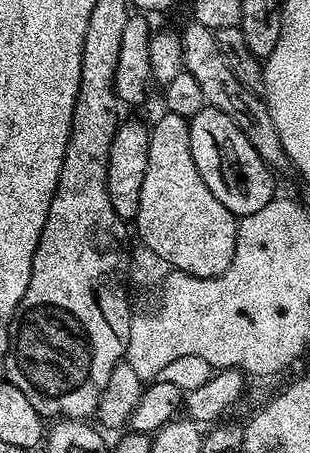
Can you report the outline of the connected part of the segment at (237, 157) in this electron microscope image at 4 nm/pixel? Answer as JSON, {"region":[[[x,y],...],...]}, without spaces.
{"region":[[[204,105],[197,115],[189,118],[189,147],[193,151],[193,163],[197,163],[197,171],[201,171],[201,179],[217,199],[236,218],[253,215],[253,211],[261,211],[265,203],[276,196],[275,177],[270,165],[267,165],[253,151],[253,143],[245,139],[241,127],[225,111]]]}

